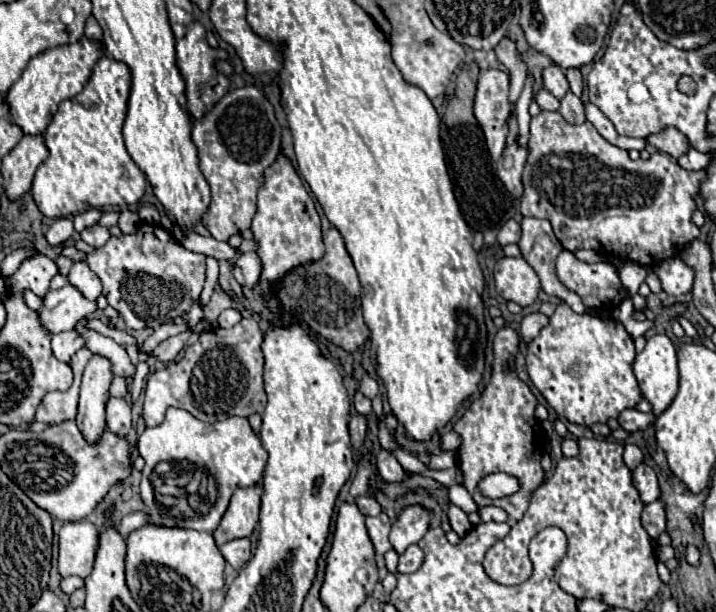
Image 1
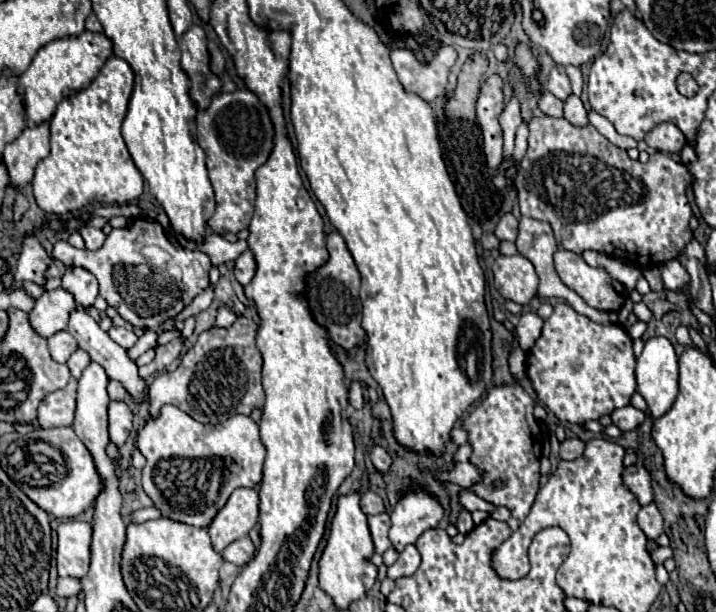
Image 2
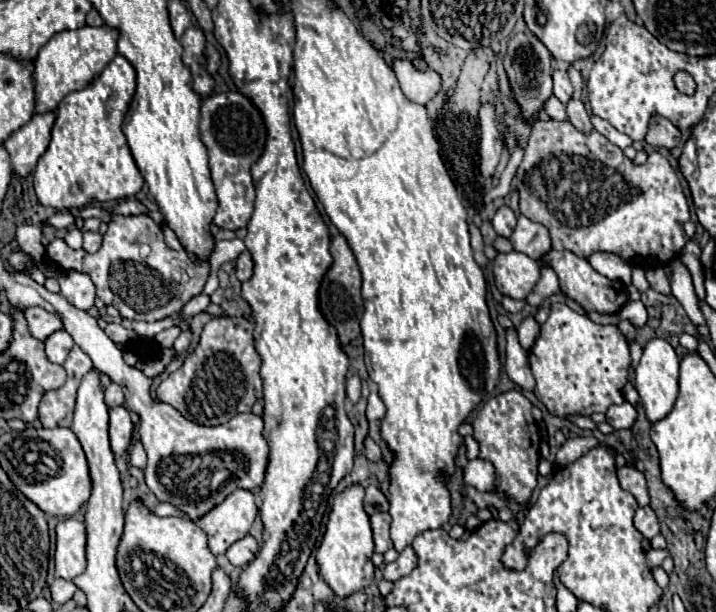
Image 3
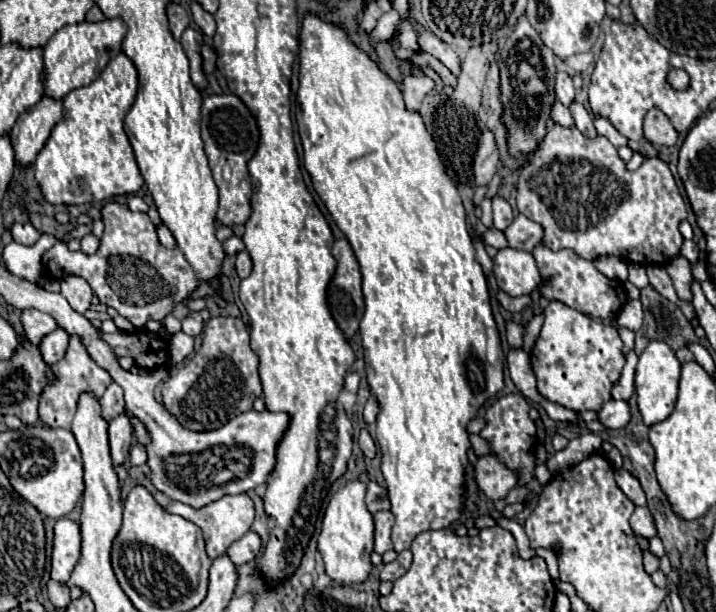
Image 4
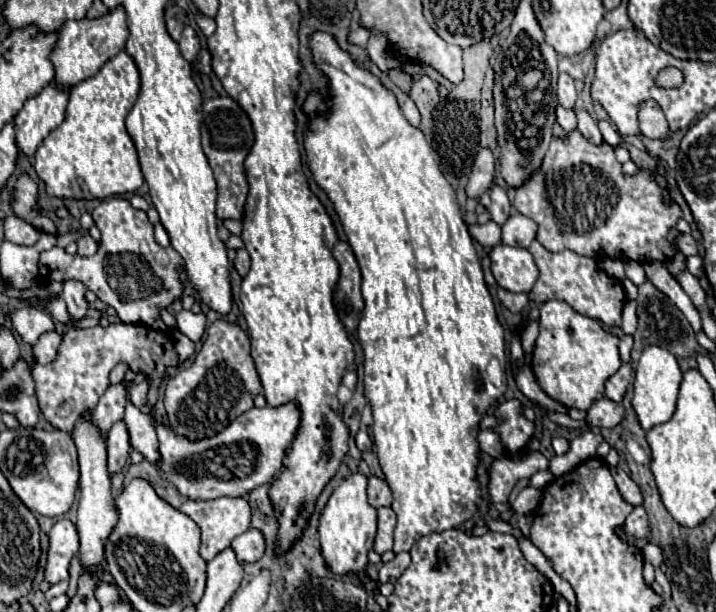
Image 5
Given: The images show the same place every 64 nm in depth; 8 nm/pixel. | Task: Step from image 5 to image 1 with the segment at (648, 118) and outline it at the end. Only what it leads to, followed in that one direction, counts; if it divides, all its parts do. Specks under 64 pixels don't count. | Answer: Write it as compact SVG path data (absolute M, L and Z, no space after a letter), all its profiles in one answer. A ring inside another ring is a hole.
M662 130L660 134L652 134L652 138L648 138L648 144L658 148L660 152L670 154L672 158L680 158L682 154L692 150L688 138L678 130Z

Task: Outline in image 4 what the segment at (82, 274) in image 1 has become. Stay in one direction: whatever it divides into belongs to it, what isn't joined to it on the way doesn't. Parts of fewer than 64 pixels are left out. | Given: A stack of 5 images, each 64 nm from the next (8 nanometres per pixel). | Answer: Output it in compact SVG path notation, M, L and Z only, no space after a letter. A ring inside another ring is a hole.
M74 274L60 278L60 282L62 282L62 296L70 302L70 306L76 312L84 314L90 308L94 296L90 284L82 276L74 276Z

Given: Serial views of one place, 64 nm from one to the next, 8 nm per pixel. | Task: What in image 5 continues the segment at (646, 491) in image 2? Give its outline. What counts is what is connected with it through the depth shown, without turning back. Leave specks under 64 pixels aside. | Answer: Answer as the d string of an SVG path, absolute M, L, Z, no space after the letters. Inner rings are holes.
M610 468L610 470L612 470L612 476L618 484L618 490L620 490L622 498L626 502L630 502L632 506L640 506L642 504L642 492L640 492L638 484L624 470L620 470L620 468Z

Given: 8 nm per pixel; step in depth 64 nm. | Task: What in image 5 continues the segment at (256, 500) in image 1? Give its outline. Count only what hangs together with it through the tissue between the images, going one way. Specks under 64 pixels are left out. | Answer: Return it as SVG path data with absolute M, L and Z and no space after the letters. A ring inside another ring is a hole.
M228 496L208 500L208 502L186 500L178 510L184 512L186 516L190 516L200 526L200 530L202 530L200 554L206 562L210 562L216 554L226 550L236 536L244 534L250 528L250 518L252 518L252 510L250 510L250 504L248 504L246 498L228 498Z

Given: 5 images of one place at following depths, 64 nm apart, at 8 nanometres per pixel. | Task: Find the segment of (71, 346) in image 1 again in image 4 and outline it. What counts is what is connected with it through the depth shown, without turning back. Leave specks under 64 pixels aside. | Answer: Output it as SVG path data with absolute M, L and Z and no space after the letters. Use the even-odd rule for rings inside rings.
M56 328L52 334L48 334L42 342L40 342L40 350L42 350L42 358L46 364L56 364L64 358L66 348L70 342L70 334L62 328Z

